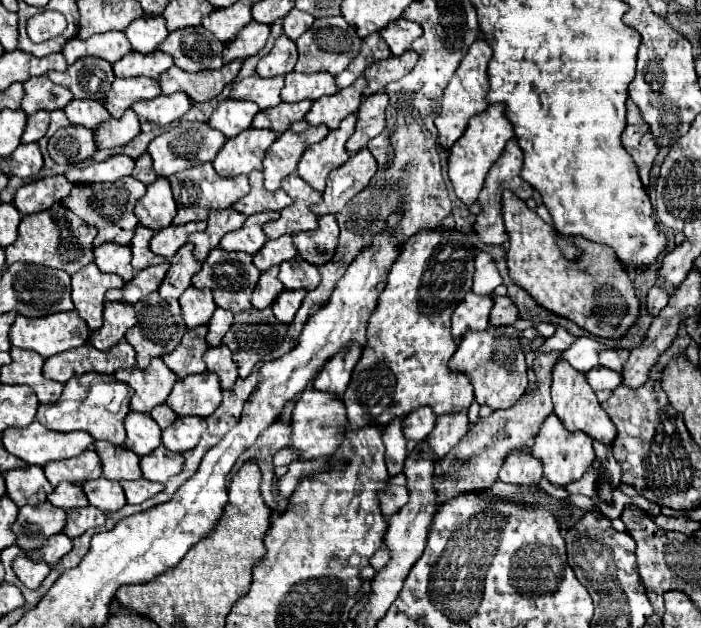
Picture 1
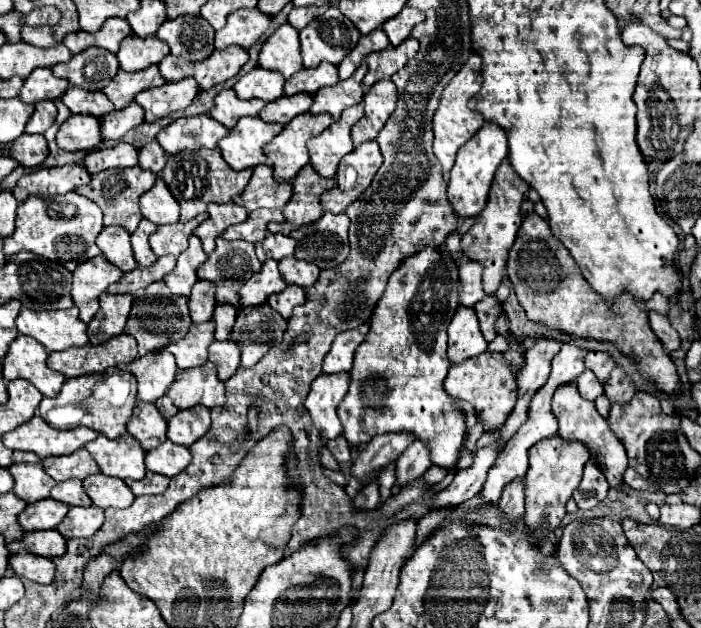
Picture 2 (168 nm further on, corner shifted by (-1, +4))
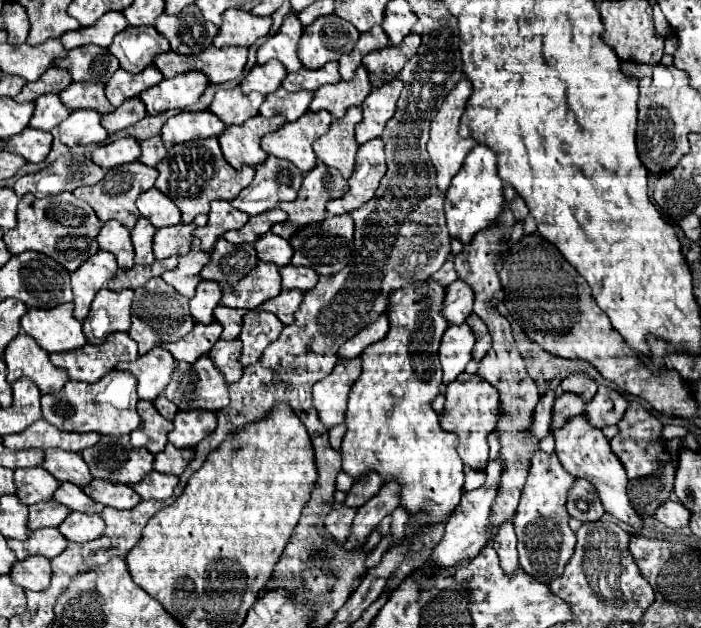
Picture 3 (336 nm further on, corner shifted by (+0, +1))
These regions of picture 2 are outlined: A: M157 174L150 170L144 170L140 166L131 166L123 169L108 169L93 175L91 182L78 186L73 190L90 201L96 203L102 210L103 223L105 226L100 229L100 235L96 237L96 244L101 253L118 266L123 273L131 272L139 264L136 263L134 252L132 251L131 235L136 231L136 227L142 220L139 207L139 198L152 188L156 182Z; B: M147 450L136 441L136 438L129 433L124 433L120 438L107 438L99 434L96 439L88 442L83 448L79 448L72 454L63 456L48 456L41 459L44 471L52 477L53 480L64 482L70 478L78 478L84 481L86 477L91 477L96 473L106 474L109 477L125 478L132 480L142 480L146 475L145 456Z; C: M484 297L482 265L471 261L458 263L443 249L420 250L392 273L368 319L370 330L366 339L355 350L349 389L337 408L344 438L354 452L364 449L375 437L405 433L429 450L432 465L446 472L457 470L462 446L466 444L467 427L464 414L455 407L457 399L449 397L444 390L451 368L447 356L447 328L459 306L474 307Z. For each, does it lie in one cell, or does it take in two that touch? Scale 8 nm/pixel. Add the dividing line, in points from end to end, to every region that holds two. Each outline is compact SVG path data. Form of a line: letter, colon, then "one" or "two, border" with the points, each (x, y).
A: two, border (105, 226), (117, 224), (122, 226), (130, 235)
B: two, border (85, 447), (93, 460), (100, 472)
C: two, border (459, 263), (457, 265), (457, 301), (459, 305)

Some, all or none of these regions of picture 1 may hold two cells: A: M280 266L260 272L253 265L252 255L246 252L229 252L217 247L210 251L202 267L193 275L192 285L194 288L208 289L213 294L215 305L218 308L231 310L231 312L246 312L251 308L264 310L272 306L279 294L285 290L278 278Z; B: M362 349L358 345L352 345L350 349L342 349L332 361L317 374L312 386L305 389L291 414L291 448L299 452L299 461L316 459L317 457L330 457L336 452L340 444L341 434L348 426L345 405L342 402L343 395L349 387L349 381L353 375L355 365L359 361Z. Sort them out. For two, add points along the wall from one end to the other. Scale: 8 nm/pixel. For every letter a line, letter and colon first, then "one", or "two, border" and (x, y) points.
A: two, border (261, 272), (250, 296), (250, 303), (254, 307)
B: two, border (311, 387), (326, 393), (341, 399)

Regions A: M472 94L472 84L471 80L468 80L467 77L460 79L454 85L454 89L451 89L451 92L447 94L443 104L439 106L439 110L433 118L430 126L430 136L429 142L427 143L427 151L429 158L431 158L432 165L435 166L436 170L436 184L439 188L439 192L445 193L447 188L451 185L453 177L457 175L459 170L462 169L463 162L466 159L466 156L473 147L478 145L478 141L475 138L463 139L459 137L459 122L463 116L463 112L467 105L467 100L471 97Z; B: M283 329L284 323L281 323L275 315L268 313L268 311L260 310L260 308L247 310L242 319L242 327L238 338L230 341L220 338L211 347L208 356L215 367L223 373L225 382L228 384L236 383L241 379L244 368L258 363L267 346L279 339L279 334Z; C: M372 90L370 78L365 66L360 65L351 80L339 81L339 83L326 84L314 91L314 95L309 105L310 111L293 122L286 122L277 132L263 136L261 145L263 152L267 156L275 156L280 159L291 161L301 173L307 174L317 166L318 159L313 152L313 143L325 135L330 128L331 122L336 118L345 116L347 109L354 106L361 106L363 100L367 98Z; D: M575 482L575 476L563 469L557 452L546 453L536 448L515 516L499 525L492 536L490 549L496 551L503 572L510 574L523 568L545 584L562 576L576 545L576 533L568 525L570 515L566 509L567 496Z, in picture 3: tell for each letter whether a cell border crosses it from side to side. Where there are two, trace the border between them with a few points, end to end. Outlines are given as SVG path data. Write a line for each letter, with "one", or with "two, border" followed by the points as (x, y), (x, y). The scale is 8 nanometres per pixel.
A: one
B: two, border (238, 337), (241, 341), (238, 361), (244, 367)
C: two, border (310, 111), (324, 109), (335, 118)
D: two, border (512, 520), (517, 539), (515, 545), (517, 560), (520, 567)

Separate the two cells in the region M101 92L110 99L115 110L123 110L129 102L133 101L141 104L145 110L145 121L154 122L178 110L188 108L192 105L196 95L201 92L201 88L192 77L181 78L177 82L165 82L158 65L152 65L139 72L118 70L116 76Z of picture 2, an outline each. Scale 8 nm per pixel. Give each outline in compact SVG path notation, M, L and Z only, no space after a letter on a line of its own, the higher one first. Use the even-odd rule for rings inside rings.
M158 65L149 66L139 72L125 72L120 69L101 92L110 99L115 110L123 110L129 102L135 101L139 92L163 86L164 83Z
M186 77L177 82L165 82L163 86L143 90L135 97L135 102L144 108L145 121L154 122L188 108L199 92L201 88L196 80Z

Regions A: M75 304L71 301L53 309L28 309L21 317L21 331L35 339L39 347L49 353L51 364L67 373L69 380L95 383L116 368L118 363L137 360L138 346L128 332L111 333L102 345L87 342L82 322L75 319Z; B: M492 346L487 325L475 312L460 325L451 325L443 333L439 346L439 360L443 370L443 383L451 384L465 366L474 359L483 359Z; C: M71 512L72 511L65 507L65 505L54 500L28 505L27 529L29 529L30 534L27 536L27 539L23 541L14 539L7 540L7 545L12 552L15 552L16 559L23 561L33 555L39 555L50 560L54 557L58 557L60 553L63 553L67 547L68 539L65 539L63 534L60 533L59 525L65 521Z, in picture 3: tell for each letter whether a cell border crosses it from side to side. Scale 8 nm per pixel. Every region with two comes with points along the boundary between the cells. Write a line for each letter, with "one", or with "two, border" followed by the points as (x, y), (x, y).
A: two, border (87, 343), (69, 351), (52, 352), (50, 354)
B: two, border (467, 322), (475, 338), (471, 352), (472, 357)
C: two, border (58, 528), (41, 527), (35, 528), (30, 532)

